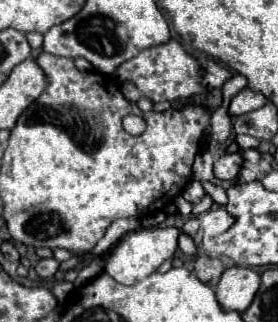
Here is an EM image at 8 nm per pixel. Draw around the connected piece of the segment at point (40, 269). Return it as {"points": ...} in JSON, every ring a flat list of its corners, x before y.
{"points":[[43,258,43,260,37,262,35,272,37,272,37,276,41,276,41,278,51,278,51,276,57,272,57,268,59,268,59,262,57,262,55,258]]}

